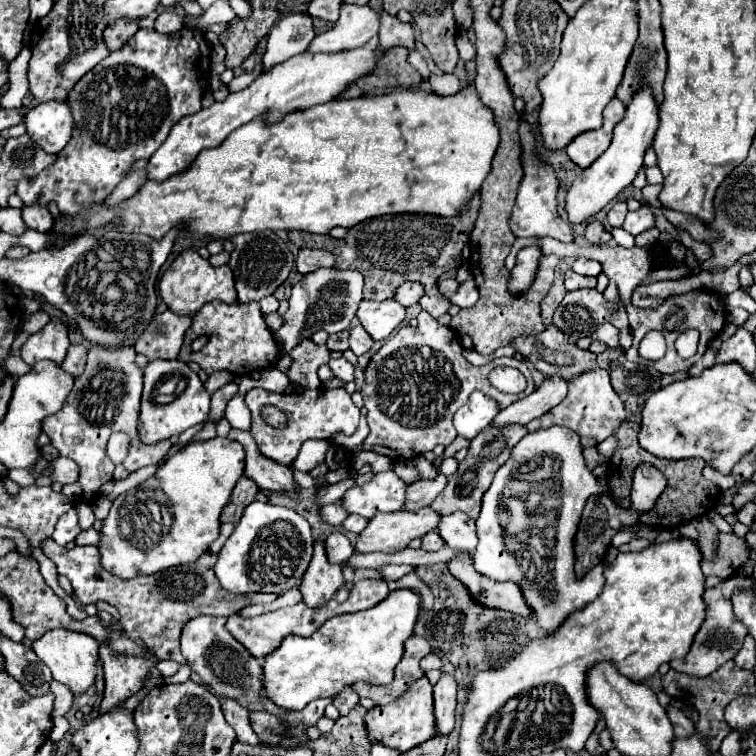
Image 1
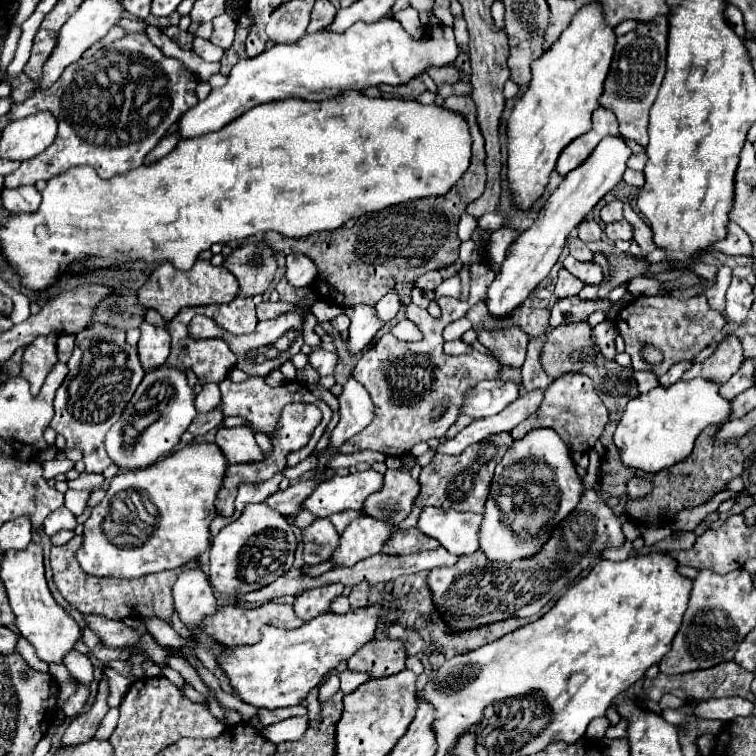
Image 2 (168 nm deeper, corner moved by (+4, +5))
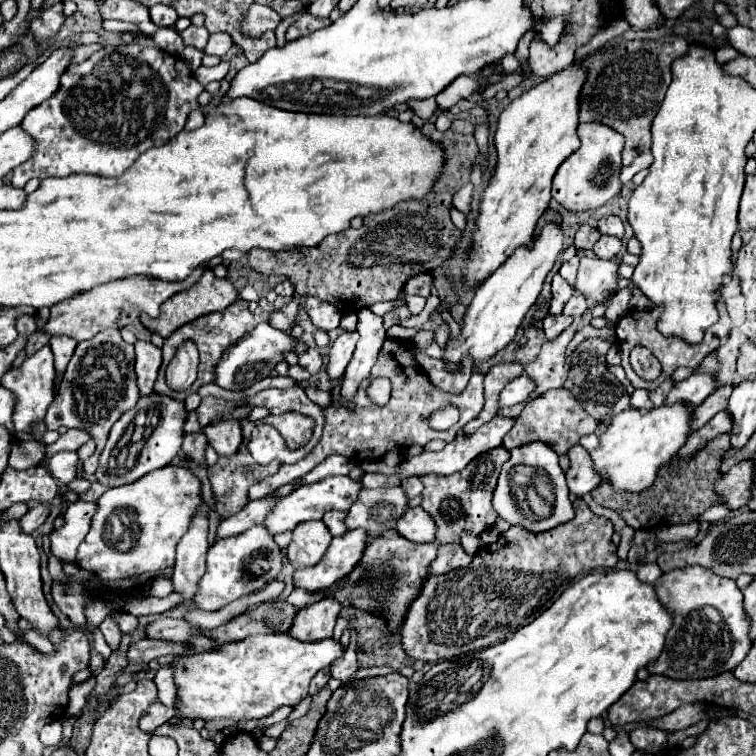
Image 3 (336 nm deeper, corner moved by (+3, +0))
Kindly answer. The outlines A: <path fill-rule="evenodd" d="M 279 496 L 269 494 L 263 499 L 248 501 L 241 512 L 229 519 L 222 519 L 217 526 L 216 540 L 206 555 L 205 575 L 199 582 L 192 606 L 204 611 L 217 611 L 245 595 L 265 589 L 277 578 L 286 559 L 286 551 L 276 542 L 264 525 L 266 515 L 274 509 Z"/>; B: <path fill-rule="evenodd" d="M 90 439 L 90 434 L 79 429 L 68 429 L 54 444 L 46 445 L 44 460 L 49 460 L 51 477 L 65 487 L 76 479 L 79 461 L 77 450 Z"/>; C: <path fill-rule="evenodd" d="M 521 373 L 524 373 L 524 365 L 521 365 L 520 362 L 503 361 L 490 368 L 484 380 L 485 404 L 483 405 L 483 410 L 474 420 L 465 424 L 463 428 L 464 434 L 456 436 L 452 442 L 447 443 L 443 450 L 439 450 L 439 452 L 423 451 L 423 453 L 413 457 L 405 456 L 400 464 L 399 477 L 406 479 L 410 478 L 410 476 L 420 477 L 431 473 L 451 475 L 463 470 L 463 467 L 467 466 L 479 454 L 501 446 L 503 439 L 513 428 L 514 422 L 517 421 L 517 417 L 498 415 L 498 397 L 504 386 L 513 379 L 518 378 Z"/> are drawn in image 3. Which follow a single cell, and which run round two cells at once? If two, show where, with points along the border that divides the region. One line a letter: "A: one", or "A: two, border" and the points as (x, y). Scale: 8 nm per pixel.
A: two, border (263, 523), (255, 523), (234, 535), (216, 539)
B: two, border (75, 451), (58, 451), (49, 460)
C: two, border (497, 415), (494, 415), (474, 431), (464, 434)

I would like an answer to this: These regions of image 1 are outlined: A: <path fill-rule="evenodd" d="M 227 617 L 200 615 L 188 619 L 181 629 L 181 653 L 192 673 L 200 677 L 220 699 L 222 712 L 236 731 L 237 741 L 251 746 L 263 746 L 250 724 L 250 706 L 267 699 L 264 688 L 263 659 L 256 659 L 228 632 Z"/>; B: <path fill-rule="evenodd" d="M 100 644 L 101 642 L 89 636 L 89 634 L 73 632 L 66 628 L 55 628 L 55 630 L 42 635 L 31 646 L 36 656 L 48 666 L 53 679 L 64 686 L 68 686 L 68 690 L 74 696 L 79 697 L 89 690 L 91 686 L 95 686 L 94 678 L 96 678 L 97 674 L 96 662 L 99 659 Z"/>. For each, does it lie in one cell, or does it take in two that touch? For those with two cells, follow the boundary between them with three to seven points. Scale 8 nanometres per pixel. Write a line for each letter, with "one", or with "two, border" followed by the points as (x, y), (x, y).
A: two, border (220, 700), (222, 698), (231, 698), (247, 708)
B: one

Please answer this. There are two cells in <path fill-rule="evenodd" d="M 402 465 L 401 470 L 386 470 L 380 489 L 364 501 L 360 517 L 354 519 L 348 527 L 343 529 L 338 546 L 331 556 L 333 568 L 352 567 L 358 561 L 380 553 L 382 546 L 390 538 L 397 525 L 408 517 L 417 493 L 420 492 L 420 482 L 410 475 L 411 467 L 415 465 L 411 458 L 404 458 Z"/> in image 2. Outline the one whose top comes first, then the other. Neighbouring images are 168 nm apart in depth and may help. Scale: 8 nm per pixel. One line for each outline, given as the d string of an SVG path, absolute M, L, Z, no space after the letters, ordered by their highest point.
M404 458L402 465L401 470L386 470L383 484L364 501L361 514L385 521L394 528L408 517L420 492L420 482L410 475L415 465L411 458Z
M360 514L340 534L338 546L332 553L333 568L352 567L371 555L376 555L394 532L385 521Z

